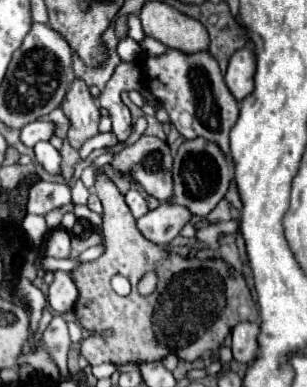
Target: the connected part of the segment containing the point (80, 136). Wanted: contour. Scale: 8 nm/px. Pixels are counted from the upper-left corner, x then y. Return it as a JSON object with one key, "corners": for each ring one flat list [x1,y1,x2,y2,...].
{"corners":[[76,79,72,83,68,95,62,101,62,109,64,109,64,115,70,119,68,141,72,147,80,149,86,139,98,133,98,123,100,123,98,103,90,95,88,85,84,81]]}

